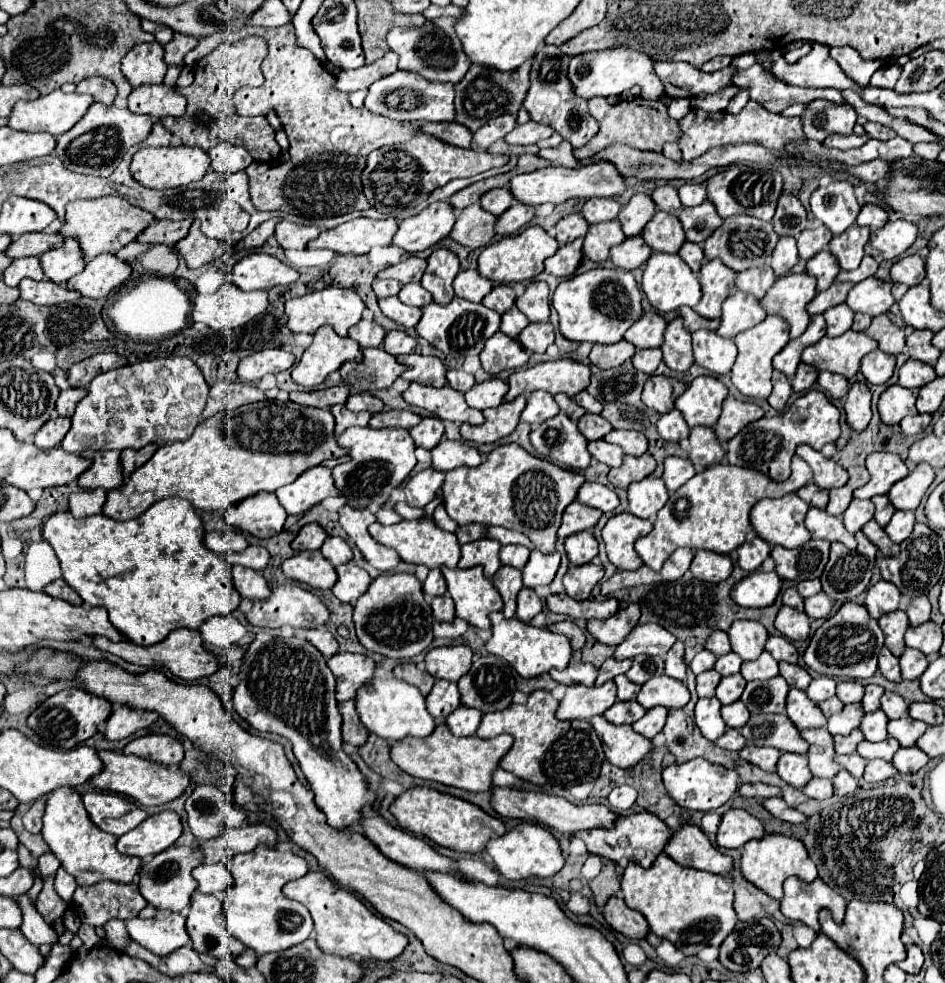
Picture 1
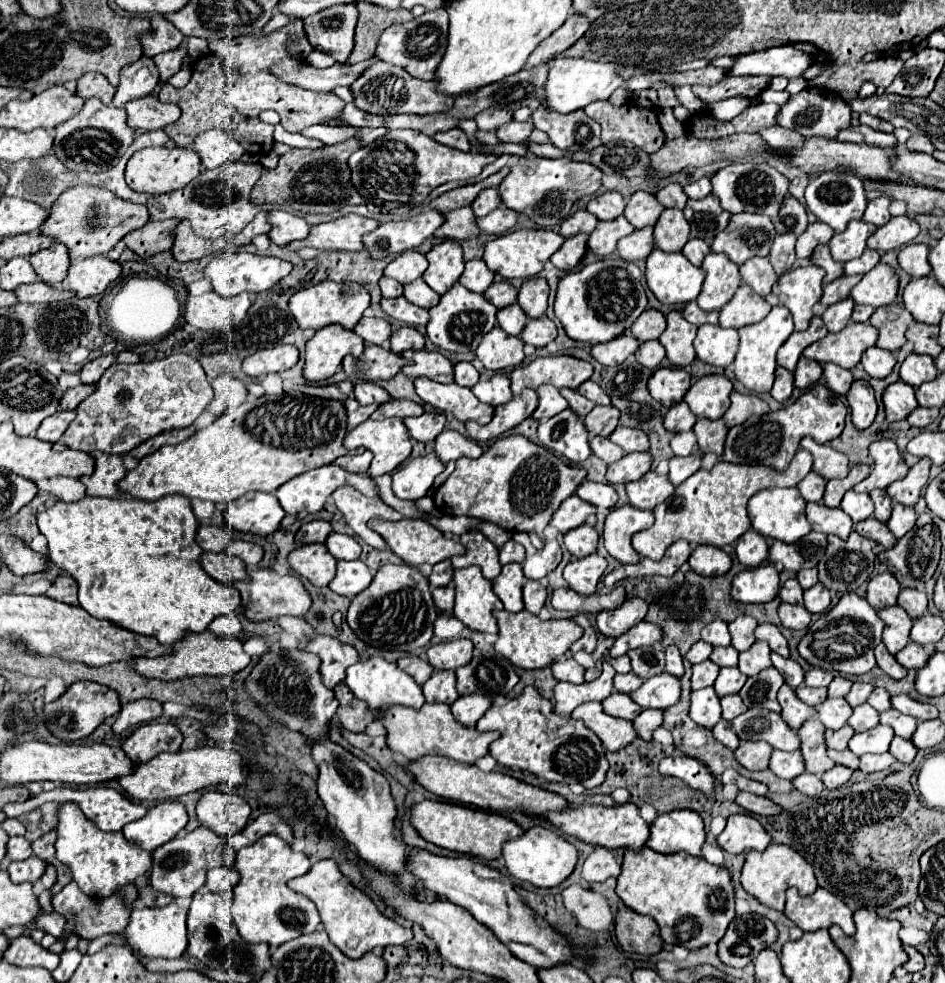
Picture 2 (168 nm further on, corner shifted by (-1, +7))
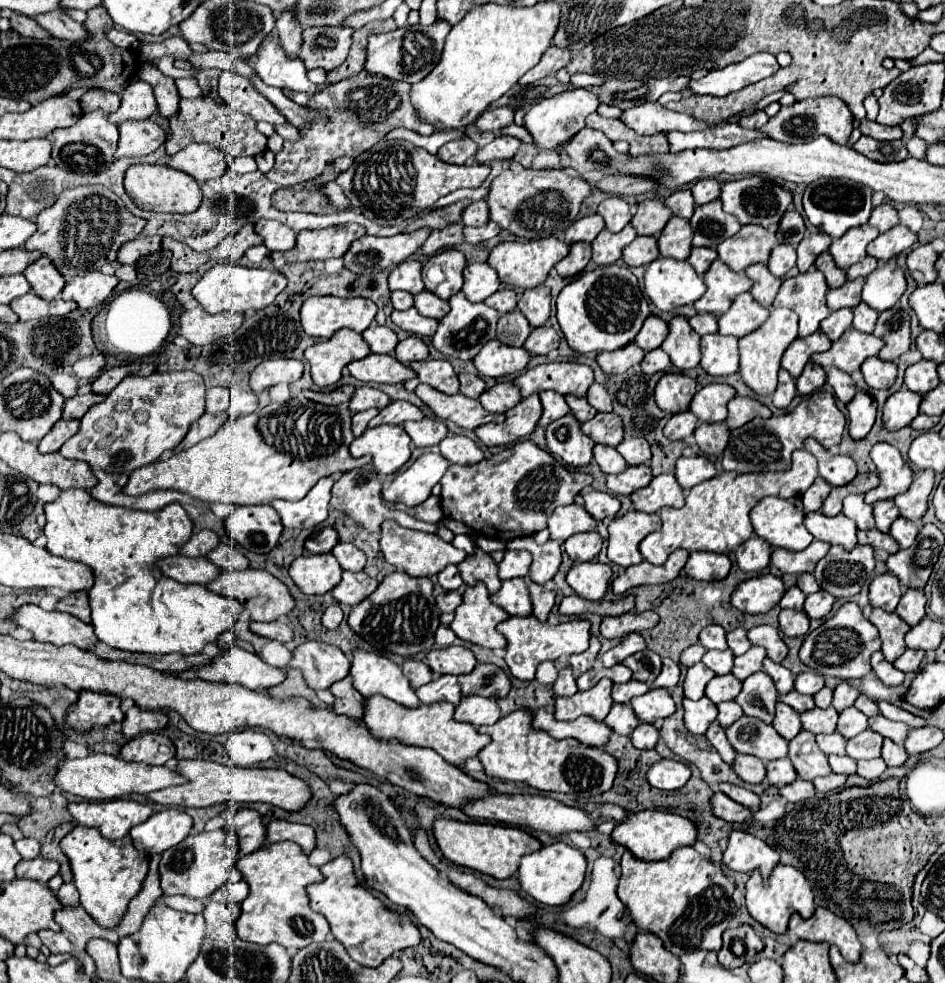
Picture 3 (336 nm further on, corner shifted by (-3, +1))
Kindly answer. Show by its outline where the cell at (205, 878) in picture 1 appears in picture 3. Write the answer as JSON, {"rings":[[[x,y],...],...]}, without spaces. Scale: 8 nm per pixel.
{"rings":[[[239,880],[239,882],[231,882],[231,884],[223,884],[221,888],[217,888],[209,900],[213,902],[235,902],[235,904],[241,904],[249,894],[249,886],[245,880]]]}

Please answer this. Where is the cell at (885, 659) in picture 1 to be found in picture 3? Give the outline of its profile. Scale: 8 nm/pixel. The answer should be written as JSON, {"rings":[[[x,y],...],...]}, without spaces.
{"rings":[[[873,652],[871,656],[871,666],[873,666],[873,672],[877,674],[877,678],[885,684],[885,686],[899,686],[905,678],[903,672],[899,672],[893,664],[889,664],[881,652]]]}

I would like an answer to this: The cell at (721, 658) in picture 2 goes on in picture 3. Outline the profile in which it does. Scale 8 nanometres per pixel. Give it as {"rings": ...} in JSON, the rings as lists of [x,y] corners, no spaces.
{"rings":[[[709,650],[703,656],[703,664],[711,668],[715,674],[729,674],[733,668],[733,652],[731,650]]]}

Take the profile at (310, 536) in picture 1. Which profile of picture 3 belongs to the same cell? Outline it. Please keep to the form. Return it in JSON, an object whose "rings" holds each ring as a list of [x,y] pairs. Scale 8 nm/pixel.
{"rings":[[[323,528],[319,532],[313,532],[305,540],[305,550],[309,554],[327,554],[333,550],[333,546],[339,542],[337,530],[335,528]]]}

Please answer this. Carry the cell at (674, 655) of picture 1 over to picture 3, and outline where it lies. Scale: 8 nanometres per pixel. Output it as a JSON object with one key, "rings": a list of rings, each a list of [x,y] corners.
{"rings":[[[665,658],[663,660],[663,668],[661,668],[661,674],[653,680],[651,686],[655,686],[655,688],[667,688],[669,690],[677,682],[679,682],[679,666],[671,658]]]}

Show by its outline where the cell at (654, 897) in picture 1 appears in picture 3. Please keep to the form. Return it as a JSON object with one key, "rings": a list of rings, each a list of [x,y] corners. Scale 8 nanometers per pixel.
{"rings":[[[693,846],[677,848],[673,856],[659,862],[645,862],[633,858],[629,852],[621,858],[621,878],[617,886],[617,896],[629,910],[633,922],[655,936],[663,940],[663,946],[673,952],[675,956],[681,956],[685,952],[693,950],[719,950],[721,948],[721,934],[729,926],[729,920],[735,914],[735,902],[733,902],[733,890],[735,884],[717,868],[711,860],[703,858]]]}

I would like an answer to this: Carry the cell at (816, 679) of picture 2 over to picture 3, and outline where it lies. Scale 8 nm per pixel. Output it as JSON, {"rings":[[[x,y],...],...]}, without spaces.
{"rings":[[[807,670],[807,672],[801,672],[801,674],[795,676],[795,690],[801,692],[801,694],[813,696],[813,694],[819,692],[823,686],[825,686],[823,676],[817,674],[817,672],[813,672],[813,670]]]}

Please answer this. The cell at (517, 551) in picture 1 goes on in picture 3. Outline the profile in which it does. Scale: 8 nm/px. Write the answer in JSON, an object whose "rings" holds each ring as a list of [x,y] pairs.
{"rings":[[[525,550],[519,552],[505,552],[505,558],[499,564],[499,578],[501,580],[509,580],[509,578],[523,578],[529,574],[529,564],[531,564],[531,556]]]}

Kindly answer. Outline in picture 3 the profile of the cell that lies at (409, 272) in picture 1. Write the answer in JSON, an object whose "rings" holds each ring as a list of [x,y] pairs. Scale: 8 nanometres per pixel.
{"rings":[[[405,260],[397,268],[393,268],[393,272],[389,274],[389,288],[391,290],[403,290],[409,294],[419,294],[423,290],[421,262]]]}

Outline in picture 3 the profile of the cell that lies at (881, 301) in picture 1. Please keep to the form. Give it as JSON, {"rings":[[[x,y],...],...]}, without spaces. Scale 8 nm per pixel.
{"rings":[[[887,262],[877,266],[867,278],[863,286],[863,302],[873,310],[883,312],[897,306],[899,298],[907,288],[907,280],[903,270],[895,262]]]}

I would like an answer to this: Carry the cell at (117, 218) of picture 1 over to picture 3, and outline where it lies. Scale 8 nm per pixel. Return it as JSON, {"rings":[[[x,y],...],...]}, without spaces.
{"rings":[[[79,186],[65,190],[57,196],[55,204],[37,214],[37,232],[25,242],[25,250],[39,250],[65,280],[97,270],[103,264],[111,264],[117,250],[137,238],[145,226],[143,218],[133,216],[119,196],[105,186]]]}

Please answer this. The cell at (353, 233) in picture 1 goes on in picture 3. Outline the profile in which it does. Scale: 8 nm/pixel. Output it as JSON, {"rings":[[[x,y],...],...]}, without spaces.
{"rings":[[[341,224],[327,230],[303,230],[297,234],[293,250],[285,252],[287,262],[341,258],[353,240],[365,236],[365,228],[357,224]]]}

